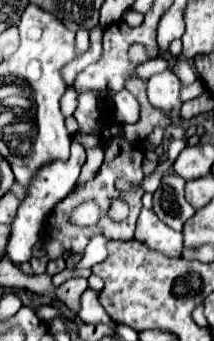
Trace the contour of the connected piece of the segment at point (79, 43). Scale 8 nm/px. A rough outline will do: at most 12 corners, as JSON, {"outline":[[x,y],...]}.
{"outline":[[79,29],[75,43],[78,55],[90,46],[89,31]]}

